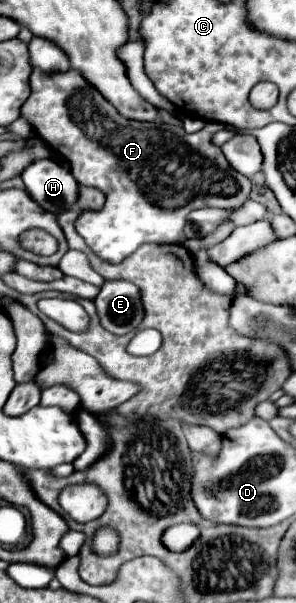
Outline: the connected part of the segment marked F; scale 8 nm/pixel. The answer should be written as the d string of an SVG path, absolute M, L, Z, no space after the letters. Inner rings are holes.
M33 69L31 73L31 97L21 107L21 115L31 123L37 135L53 145L59 155L71 163L71 173L81 185L93 185L101 189L107 197L103 209L83 211L75 229L83 237L87 246L105 261L119 263L129 257L137 247L145 243L185 243L185 223L193 209L201 207L239 207L249 199L251 181L249 177L237 173L225 159L221 147L211 143L211 135L223 129L221 123L209 121L201 131L189 135L183 127L169 125L163 121L133 121L123 117L109 101L81 75L77 69L65 73L45 73ZM181 177L193 177L195 197L181 207Z

